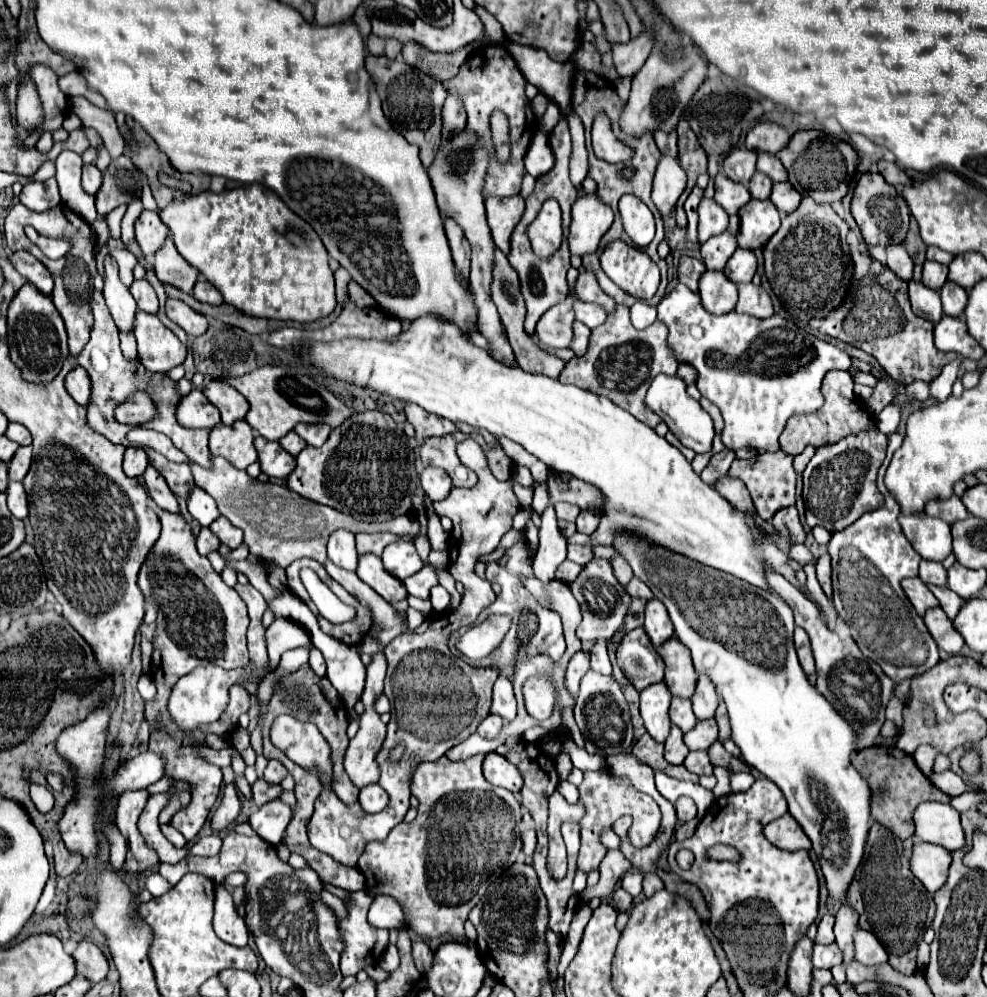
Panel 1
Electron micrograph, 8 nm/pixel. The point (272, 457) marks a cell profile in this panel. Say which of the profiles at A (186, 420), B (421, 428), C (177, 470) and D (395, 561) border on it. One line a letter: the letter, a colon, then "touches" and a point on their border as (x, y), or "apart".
A: apart
B: apart
C: apart
D: apart

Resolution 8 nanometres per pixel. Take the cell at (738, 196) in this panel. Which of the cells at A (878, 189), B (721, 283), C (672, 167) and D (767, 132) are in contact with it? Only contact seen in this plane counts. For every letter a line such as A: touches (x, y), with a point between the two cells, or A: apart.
A: apart
B: apart
C: apart
D: apart

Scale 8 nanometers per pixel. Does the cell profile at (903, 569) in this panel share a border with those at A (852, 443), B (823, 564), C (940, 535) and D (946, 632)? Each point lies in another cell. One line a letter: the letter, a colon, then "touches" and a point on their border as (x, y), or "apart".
A: touches (877, 488)
B: touches (831, 575)
C: touches (907, 538)
D: touches (929, 632)

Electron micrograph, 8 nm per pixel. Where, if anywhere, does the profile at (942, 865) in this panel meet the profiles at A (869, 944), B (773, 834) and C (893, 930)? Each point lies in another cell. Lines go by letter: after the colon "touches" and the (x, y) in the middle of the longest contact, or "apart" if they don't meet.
A: apart
B: apart
C: touches (917, 878)

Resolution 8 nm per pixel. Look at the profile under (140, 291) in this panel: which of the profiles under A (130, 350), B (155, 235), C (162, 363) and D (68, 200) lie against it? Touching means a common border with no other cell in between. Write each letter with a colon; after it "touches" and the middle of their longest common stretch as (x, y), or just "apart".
A: apart
B: apart
C: touches (146, 311)
D: apart

